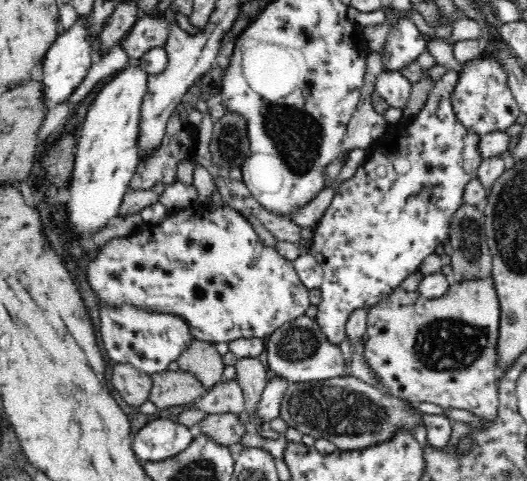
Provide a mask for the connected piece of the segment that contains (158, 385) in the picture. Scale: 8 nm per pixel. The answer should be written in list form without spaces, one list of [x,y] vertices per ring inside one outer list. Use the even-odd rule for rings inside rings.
[[[166,370],[154,373],[151,377],[153,384],[149,400],[159,410],[174,406],[191,406],[206,393],[204,385],[192,373]]]

